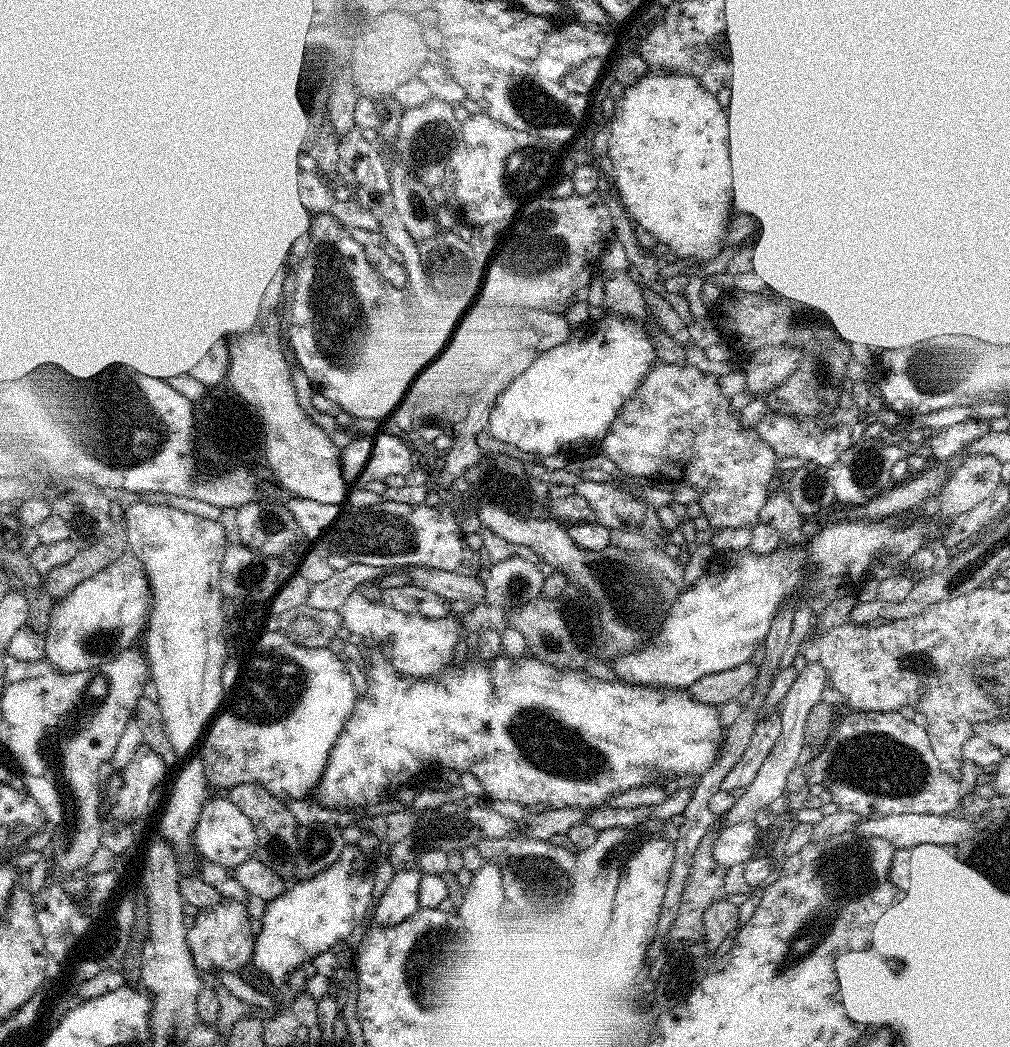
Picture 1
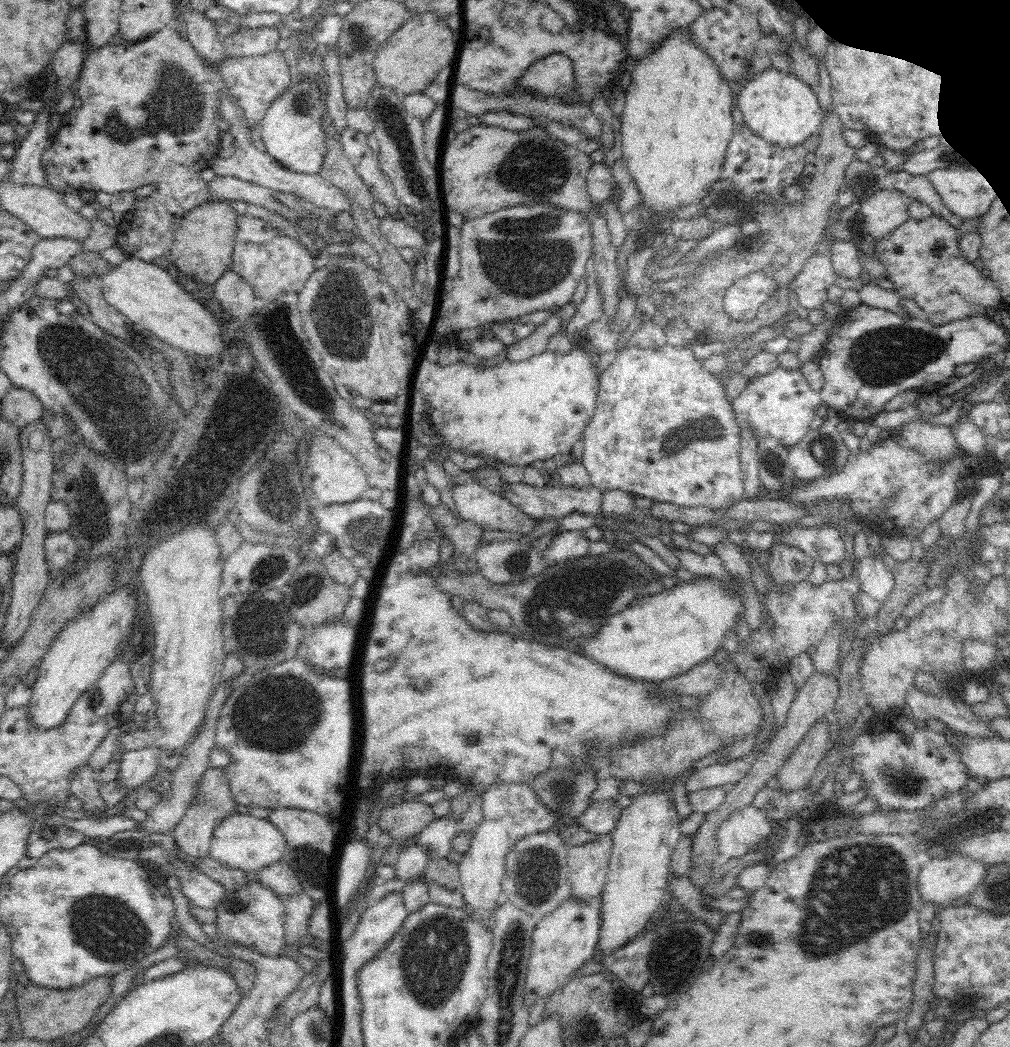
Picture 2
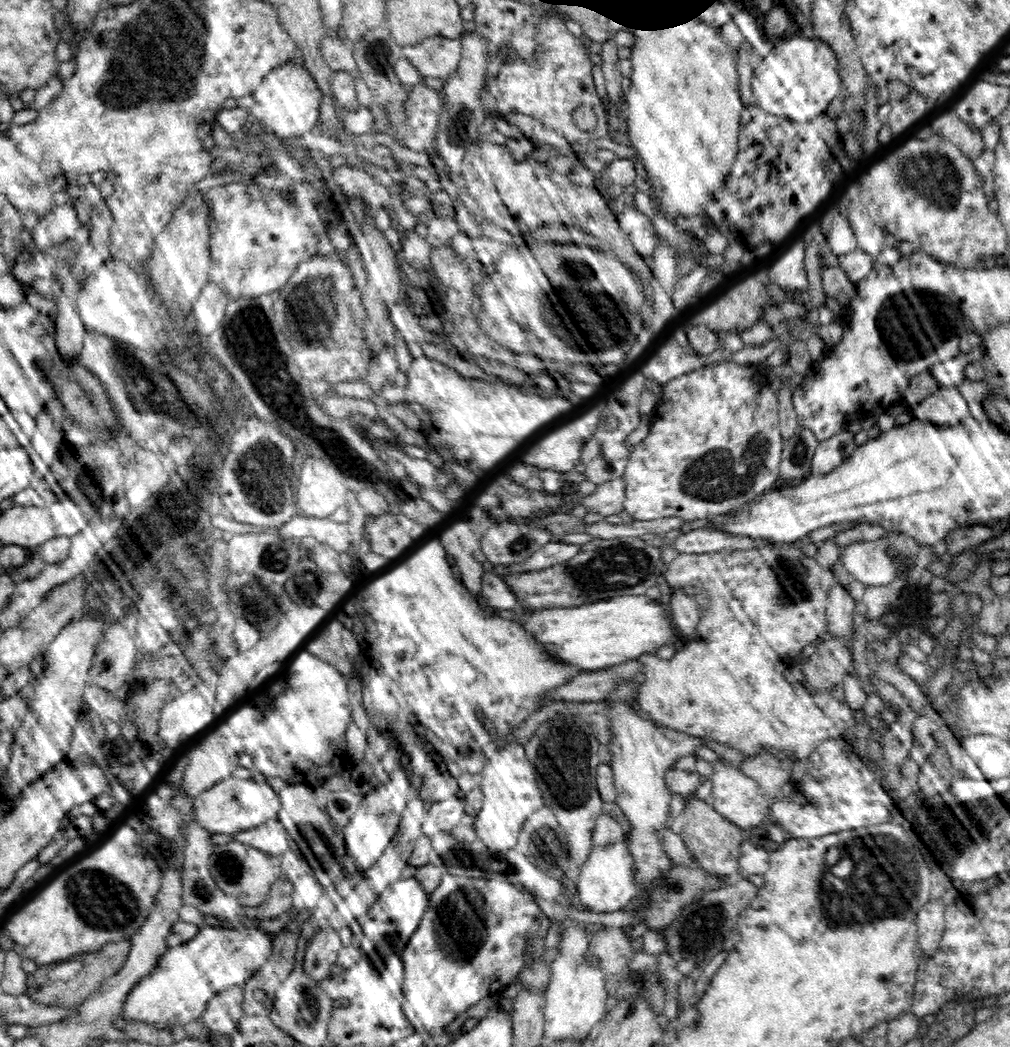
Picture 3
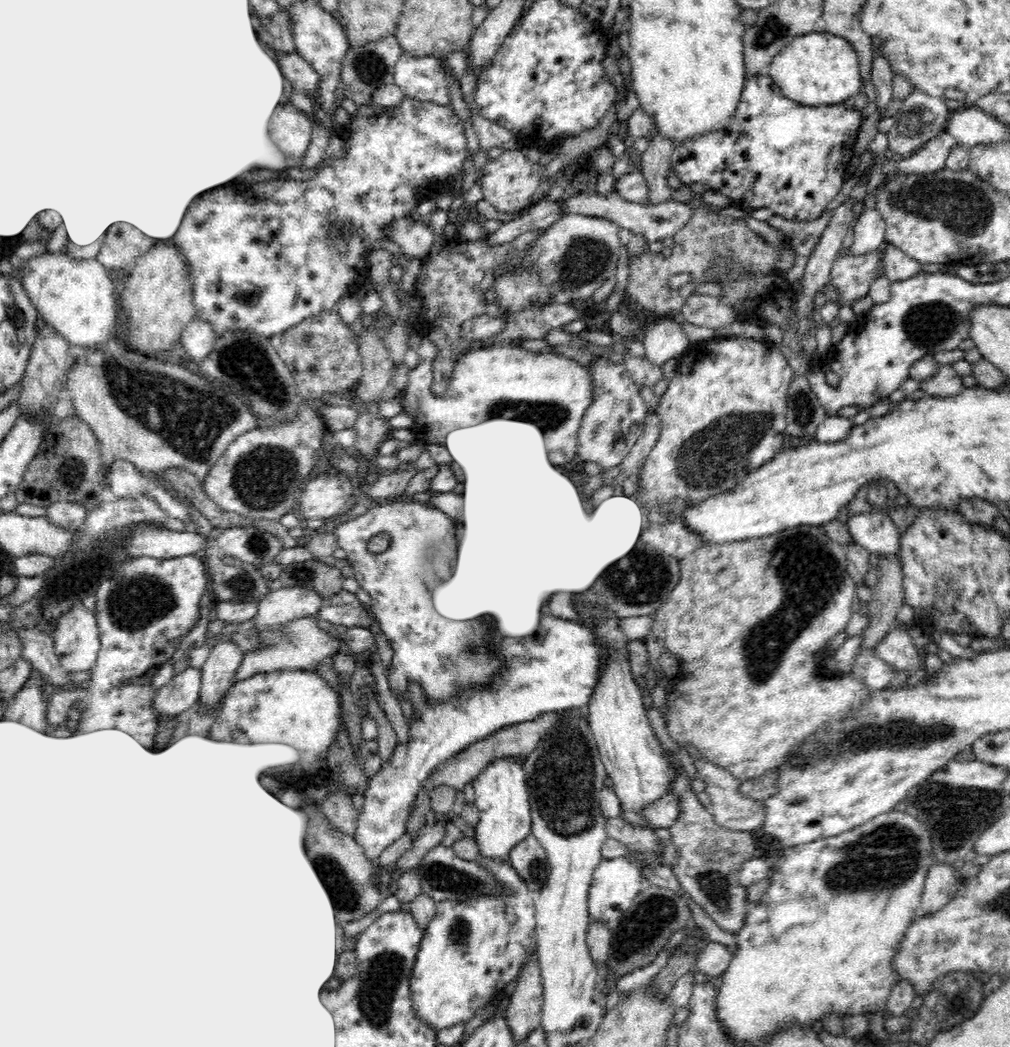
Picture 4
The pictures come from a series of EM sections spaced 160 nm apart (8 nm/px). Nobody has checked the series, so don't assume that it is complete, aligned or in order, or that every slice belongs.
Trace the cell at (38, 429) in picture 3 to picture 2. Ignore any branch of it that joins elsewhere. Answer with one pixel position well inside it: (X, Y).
(31, 578)

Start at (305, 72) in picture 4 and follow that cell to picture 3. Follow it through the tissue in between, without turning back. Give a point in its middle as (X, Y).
(338, 55)

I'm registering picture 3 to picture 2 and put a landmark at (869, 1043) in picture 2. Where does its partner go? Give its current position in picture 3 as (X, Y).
(876, 1037)

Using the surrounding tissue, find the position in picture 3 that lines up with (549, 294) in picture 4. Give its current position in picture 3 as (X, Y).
(563, 336)

